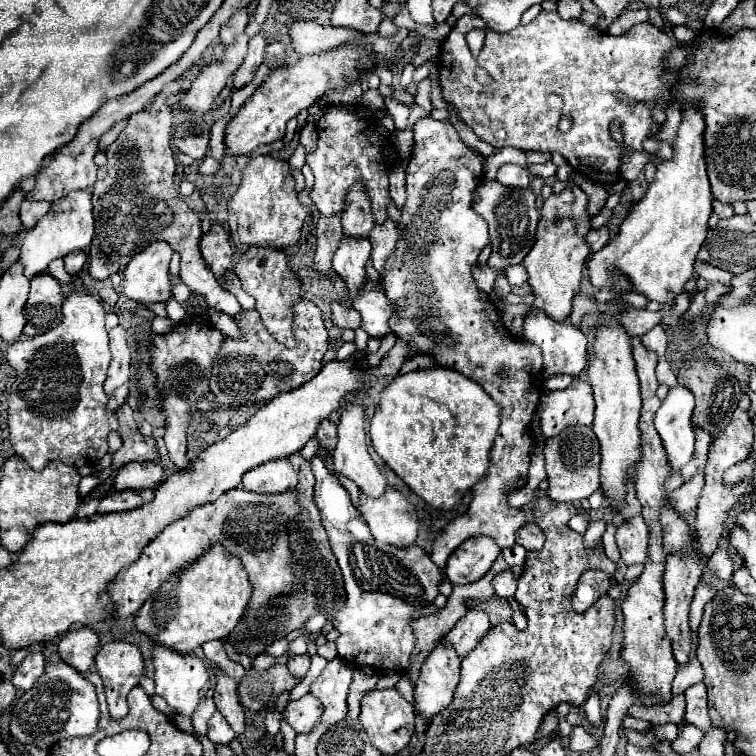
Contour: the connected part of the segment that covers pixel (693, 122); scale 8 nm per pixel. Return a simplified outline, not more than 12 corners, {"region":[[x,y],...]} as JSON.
{"region":[[699,105],[681,111],[673,157],[589,259],[671,303],[693,277],[713,197]]}

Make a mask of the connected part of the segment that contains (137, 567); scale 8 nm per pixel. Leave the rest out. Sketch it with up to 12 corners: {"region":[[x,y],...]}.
{"region":[[241,487],[165,527],[107,593],[115,619],[213,543],[241,557],[251,607],[299,589],[297,493]]}

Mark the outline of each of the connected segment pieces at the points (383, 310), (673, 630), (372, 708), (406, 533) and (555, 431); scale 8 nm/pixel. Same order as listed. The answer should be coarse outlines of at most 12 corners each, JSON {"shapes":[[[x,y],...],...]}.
{"shapes":[[[369,279],[357,311],[369,337],[389,333],[393,305],[381,283]],[[669,555],[665,631],[679,665],[691,651],[689,605],[703,565]],[[397,689],[361,699],[361,725],[383,755],[407,747],[415,709]],[[393,487],[359,495],[359,513],[381,543],[417,539],[415,507]],[[583,379],[541,397],[545,437],[593,425],[595,401]]]}

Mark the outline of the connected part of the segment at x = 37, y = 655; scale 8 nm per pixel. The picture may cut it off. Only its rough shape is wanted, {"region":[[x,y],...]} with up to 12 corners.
{"region":[[31,651],[13,675],[13,685],[29,691],[41,677],[45,659]]}

